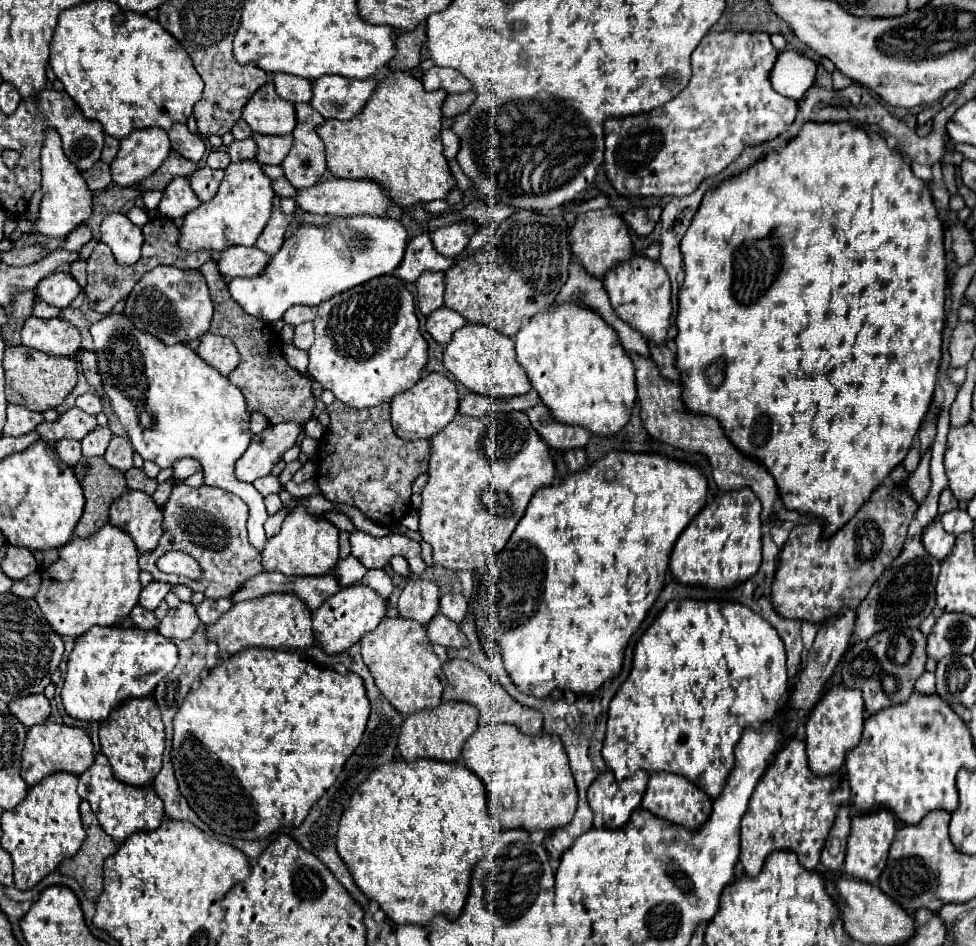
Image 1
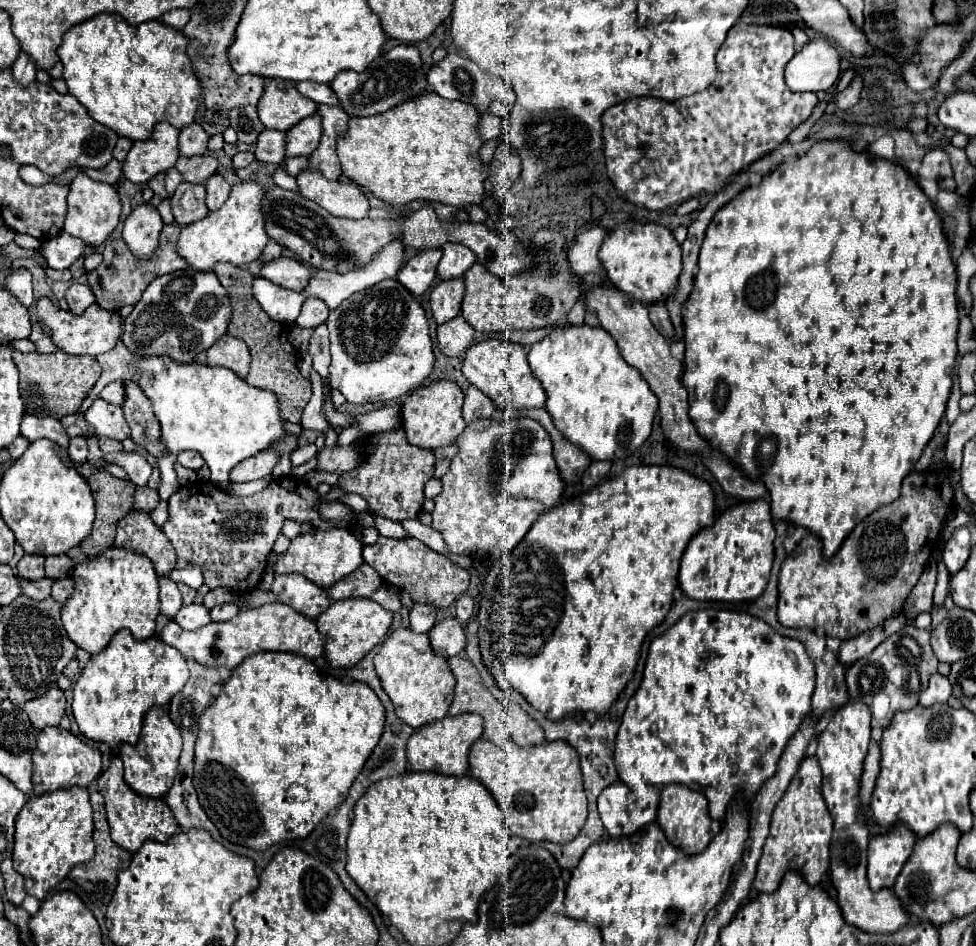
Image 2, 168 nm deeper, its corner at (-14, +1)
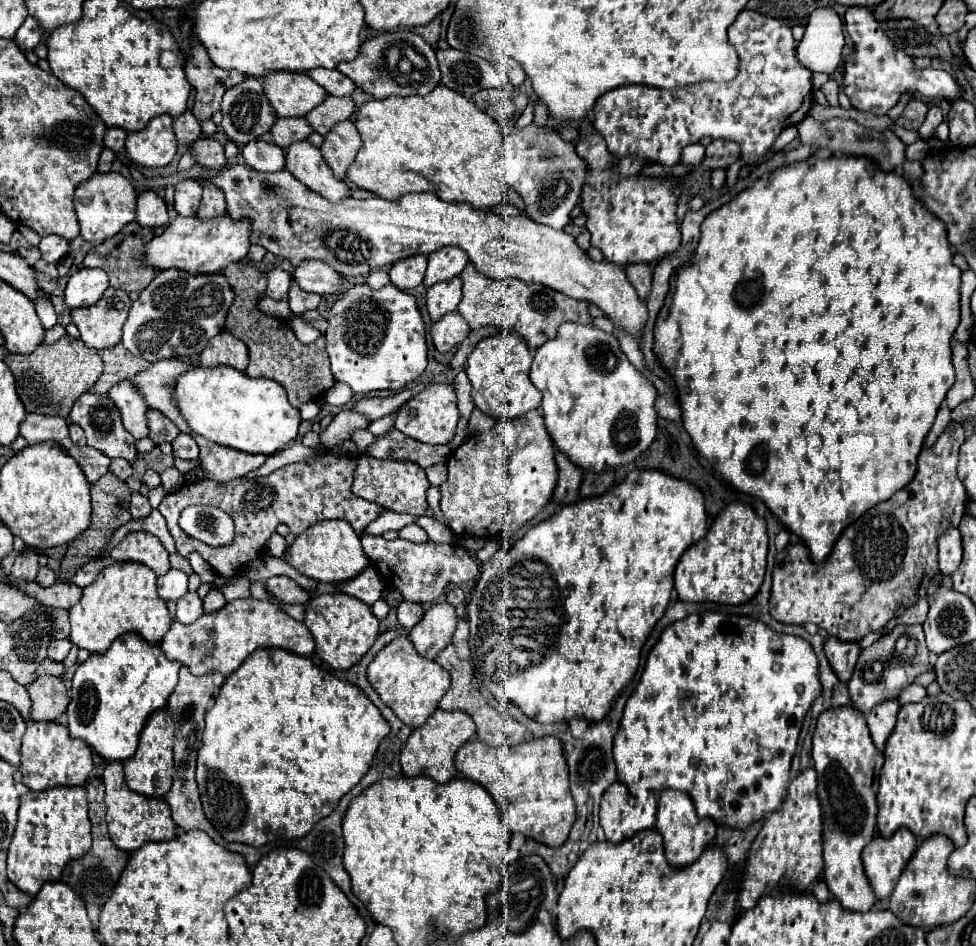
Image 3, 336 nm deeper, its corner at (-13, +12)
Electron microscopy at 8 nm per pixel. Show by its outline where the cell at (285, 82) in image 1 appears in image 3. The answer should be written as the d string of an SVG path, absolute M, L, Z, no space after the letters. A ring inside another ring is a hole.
M316 67L306 71L306 75L310 79L314 79L318 85L322 85L326 89L326 93L336 95L336 97L346 97L352 95L352 91L356 89L354 83L350 83L350 79L346 79L346 75L338 73L336 69L324 69L324 67Z

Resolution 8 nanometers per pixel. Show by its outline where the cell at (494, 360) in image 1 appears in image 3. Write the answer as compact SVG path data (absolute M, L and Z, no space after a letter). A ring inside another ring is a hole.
M498 333L482 339L472 349L466 363L466 373L472 383L472 397L476 407L498 421L514 419L530 409L540 407L542 391L538 391L538 387L534 387L534 383L528 377L530 363L532 351L518 333Z

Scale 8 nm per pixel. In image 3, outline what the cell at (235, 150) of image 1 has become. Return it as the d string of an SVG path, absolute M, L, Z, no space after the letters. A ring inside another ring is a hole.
M298 117L298 119L278 119L272 125L272 129L270 129L272 143L276 143L282 149L288 149L292 143L304 141L310 133L312 133L312 127L308 127L304 117Z

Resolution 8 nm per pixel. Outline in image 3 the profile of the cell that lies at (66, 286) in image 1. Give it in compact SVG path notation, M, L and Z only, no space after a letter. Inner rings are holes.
M80 269L76 271L66 285L64 303L68 309L90 307L94 305L102 293L108 289L108 275L102 269Z

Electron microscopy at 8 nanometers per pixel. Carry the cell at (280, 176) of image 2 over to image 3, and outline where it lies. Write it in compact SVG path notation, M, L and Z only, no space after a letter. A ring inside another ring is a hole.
M250 141L242 147L242 156L246 165L260 172L277 172L286 165L285 152L274 143Z

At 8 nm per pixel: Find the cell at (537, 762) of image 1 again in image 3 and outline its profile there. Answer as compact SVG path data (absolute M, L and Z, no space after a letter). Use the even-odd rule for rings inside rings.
M540 737L516 747L488 747L484 741L474 739L458 749L456 769L462 777L480 783L494 797L504 815L502 823L510 833L522 833L550 847L566 841L576 819L576 803L570 793L568 763L558 739Z

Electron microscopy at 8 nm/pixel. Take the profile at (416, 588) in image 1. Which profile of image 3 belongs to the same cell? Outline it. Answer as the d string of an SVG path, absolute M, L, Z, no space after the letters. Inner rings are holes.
M404 601L400 607L398 607L398 621L400 625L404 625L406 629L412 629L424 615L424 607L420 603L410 603L410 601Z

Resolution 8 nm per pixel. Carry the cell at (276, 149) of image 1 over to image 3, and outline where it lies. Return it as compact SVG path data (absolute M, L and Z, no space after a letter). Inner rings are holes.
M328 95L324 99L324 103L320 103L318 107L314 107L304 119L308 121L308 125L320 133L326 135L326 131L330 131L330 127L338 121L346 121L354 111L354 103L350 97L334 97Z

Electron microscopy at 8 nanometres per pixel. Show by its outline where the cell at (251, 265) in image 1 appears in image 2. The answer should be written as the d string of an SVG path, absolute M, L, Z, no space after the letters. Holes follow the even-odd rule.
M281 256L281 258L261 264L261 276L269 278L271 282L275 282L283 288L305 290L307 282L311 280L311 268L295 258Z

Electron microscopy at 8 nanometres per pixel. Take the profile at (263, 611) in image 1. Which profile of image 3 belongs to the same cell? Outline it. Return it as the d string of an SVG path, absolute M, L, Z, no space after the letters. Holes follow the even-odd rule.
M252 597L226 603L222 611L204 613L190 625L174 621L160 645L166 657L190 667L194 675L220 671L224 677L236 671L240 663L258 647L280 647L304 657L312 657L316 649L316 643L302 621L292 619L276 603L258 601Z

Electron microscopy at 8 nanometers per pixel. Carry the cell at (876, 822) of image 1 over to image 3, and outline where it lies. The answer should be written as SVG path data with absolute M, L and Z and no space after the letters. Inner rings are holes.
M898 829L890 837L874 837L862 851L862 863L866 877L878 897L878 901L890 897L898 875L912 857L918 841L910 829Z

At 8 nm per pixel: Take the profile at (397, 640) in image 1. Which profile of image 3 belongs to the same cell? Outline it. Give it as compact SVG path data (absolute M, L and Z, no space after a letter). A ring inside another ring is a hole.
M406 635L396 637L372 659L368 665L368 679L396 717L412 729L422 725L438 709L442 695L450 687L448 671L444 671L444 667L440 667L434 659L424 659Z

